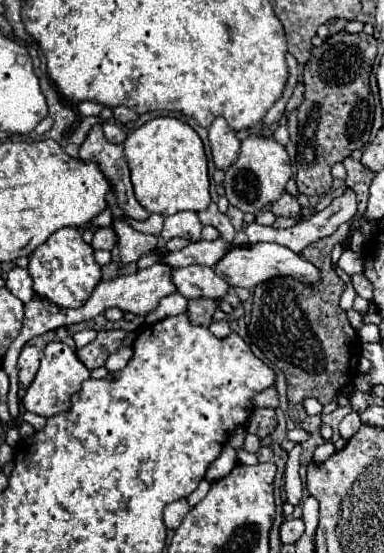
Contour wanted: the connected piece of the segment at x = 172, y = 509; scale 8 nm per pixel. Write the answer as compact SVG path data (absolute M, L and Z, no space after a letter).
M180 499L180 501L174 501L174 503L166 505L166 509L164 509L166 527L168 529L178 529L188 511L190 511L190 505L186 503L186 499Z

